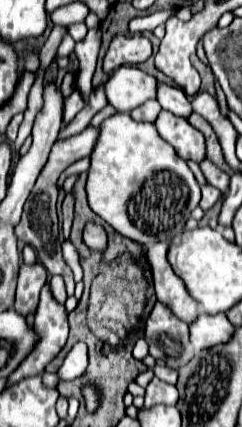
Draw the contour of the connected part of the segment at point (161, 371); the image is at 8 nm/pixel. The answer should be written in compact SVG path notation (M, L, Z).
M155 365L155 367L153 367L153 373L155 373L155 377L159 377L161 381L167 381L167 383L171 383L171 385L177 383L177 371L175 371L175 369L169 369L169 367L163 367L163 365Z

